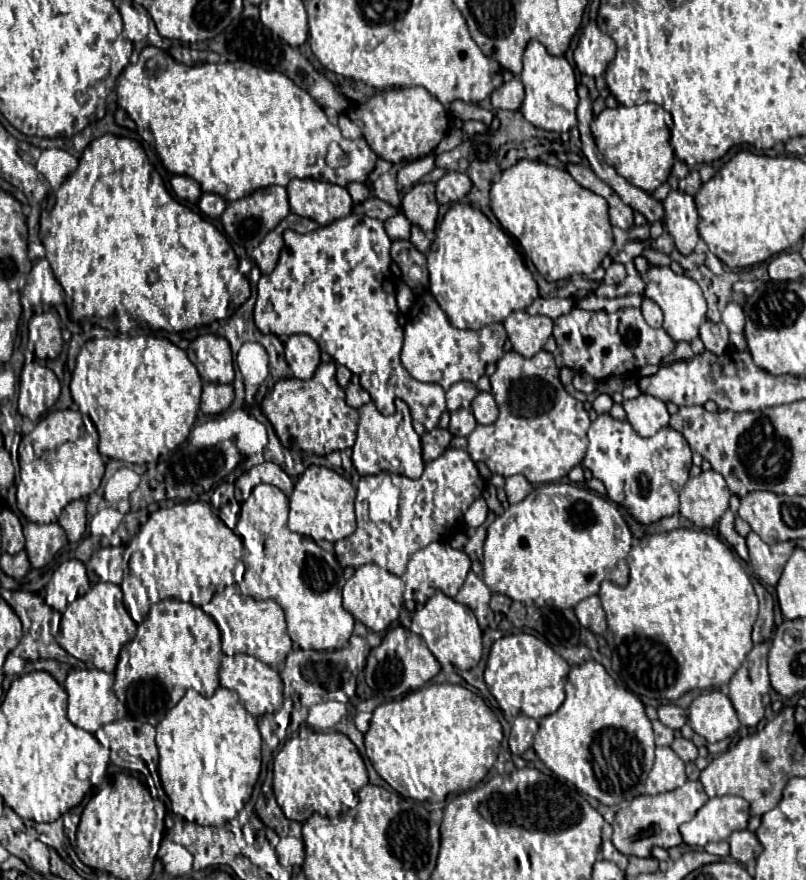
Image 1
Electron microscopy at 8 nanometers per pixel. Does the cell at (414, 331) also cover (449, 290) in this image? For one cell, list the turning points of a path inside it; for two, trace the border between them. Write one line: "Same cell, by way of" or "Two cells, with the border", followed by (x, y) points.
Two cells, with the border (430, 292), (442, 308), (442, 311), (448, 316), (450, 323), (458, 329), (476, 330), (490, 325), (490, 323), (503, 322)

